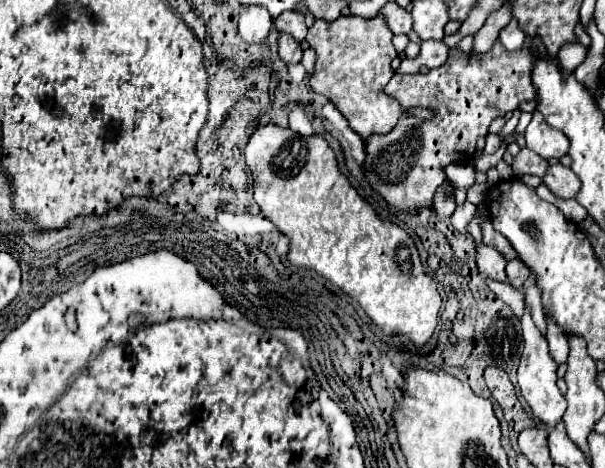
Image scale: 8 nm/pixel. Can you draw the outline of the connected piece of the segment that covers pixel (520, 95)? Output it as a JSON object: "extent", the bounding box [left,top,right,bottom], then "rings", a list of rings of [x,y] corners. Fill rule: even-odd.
{"extent":[364,41,536,213],"rings":[[[500,41],[484,55],[460,53],[450,49],[448,61],[428,73],[400,75],[388,81],[384,93],[398,99],[404,115],[398,125],[386,133],[364,139],[364,177],[370,187],[400,213],[418,213],[420,209],[434,209],[438,189],[448,181],[444,169],[450,163],[472,161],[476,141],[488,135],[490,123],[518,109],[526,101],[534,101],[536,91],[530,81],[534,55],[530,49],[508,53]],[[426,107],[434,113],[430,121],[418,121],[408,109]]]}

